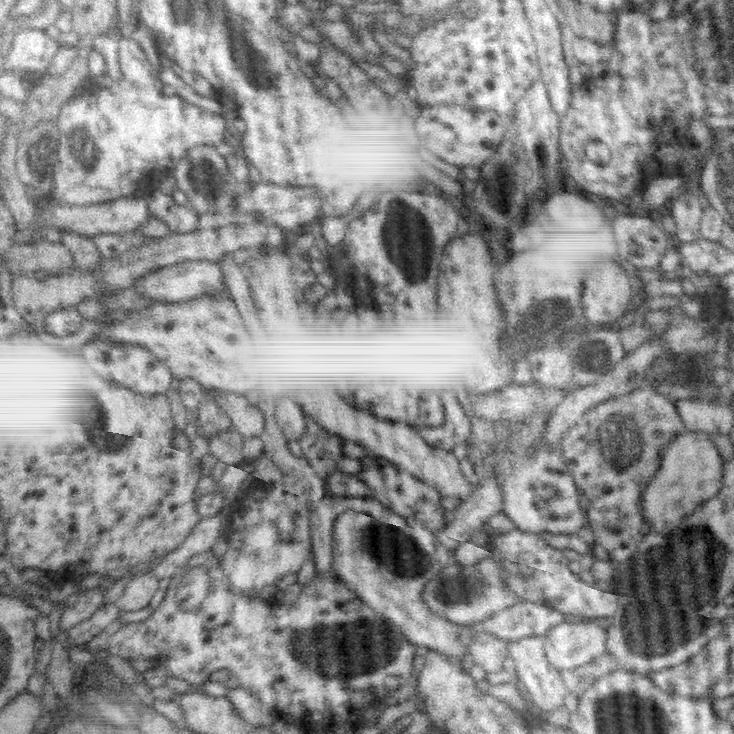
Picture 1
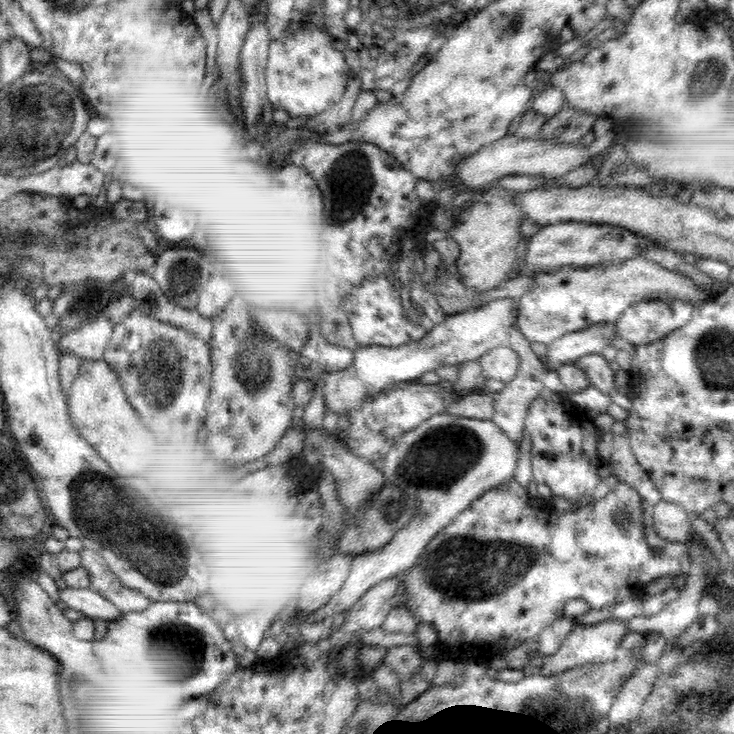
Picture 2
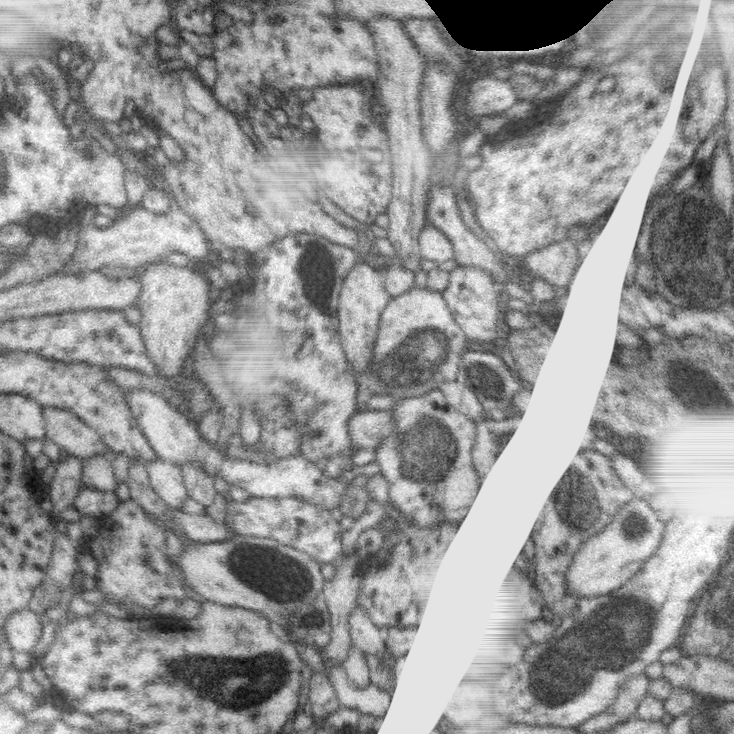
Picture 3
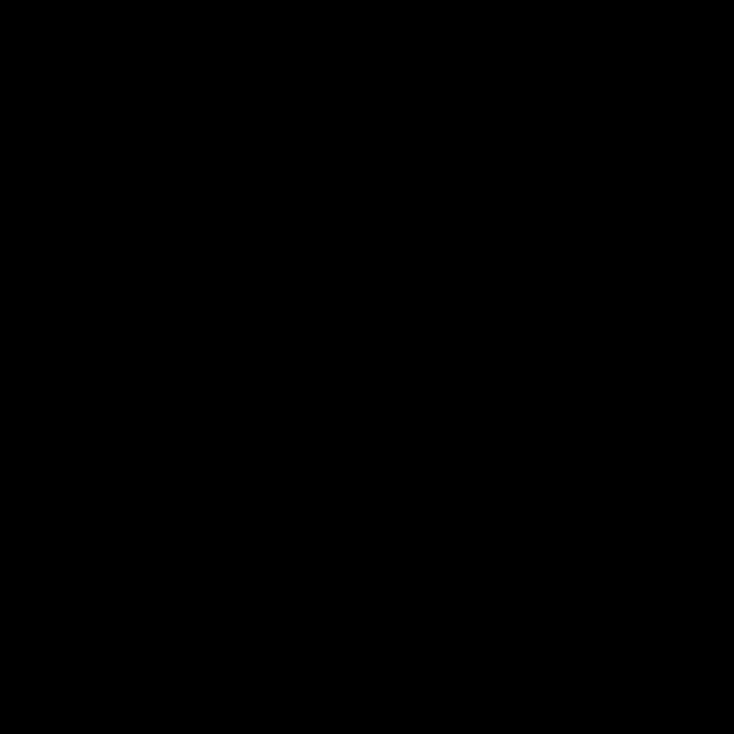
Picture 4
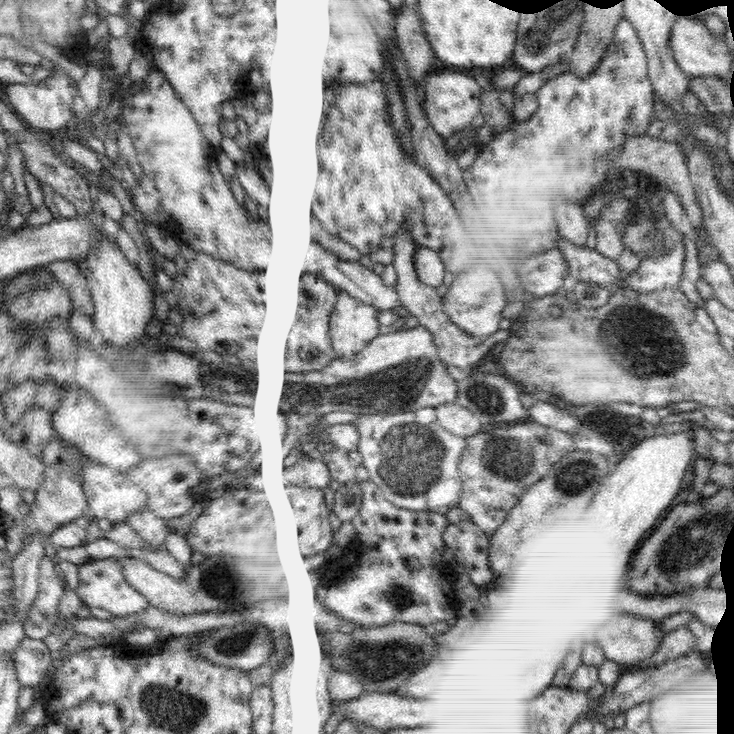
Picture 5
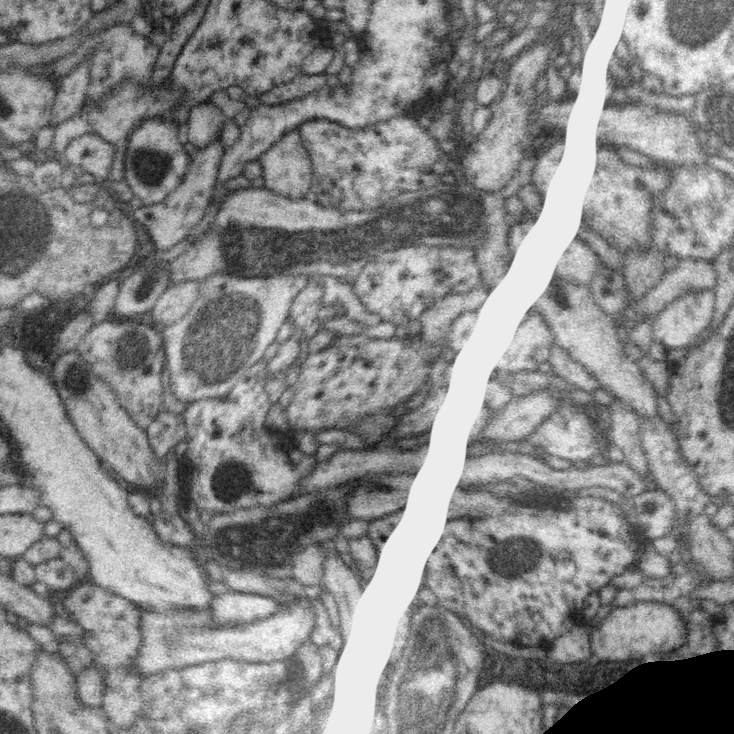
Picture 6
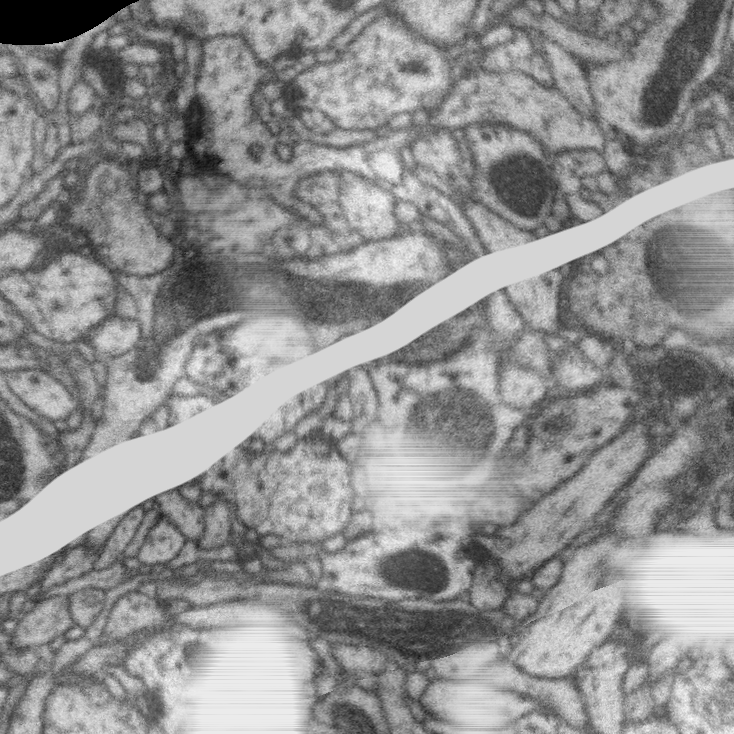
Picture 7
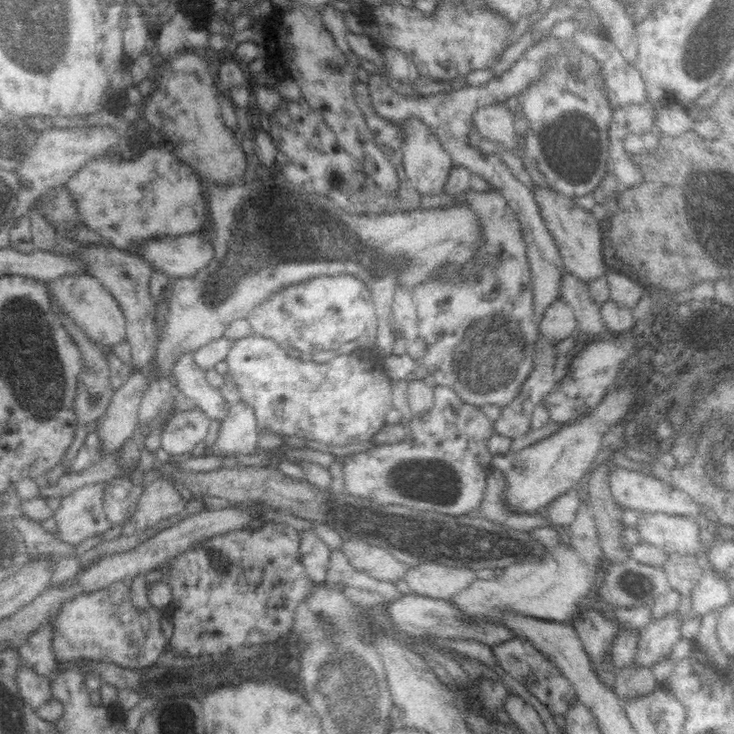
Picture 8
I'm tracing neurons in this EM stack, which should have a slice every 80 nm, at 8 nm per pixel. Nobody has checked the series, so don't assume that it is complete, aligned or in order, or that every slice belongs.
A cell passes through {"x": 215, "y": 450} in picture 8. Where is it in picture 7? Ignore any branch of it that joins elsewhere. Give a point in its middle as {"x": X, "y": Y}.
{"x": 215, "y": 536}

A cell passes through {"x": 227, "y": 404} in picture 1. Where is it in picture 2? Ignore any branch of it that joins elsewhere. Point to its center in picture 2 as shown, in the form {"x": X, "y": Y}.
{"x": 592, "y": 340}

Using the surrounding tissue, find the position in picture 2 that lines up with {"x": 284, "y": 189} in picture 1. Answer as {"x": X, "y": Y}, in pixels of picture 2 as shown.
{"x": 476, "y": 151}

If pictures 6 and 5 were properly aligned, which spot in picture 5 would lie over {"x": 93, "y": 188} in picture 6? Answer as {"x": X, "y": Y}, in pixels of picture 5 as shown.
{"x": 544, "y": 308}

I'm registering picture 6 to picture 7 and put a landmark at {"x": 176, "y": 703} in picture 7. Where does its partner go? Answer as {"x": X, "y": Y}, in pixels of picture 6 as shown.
{"x": 555, "y": 603}

